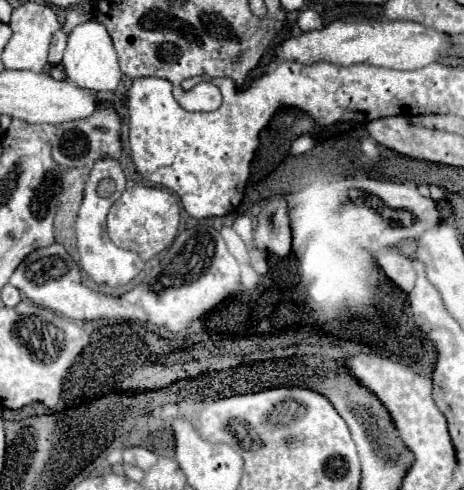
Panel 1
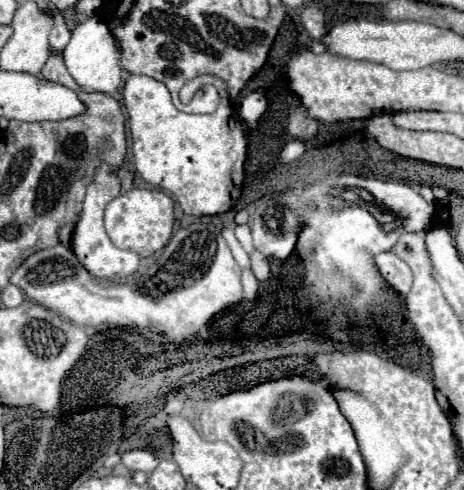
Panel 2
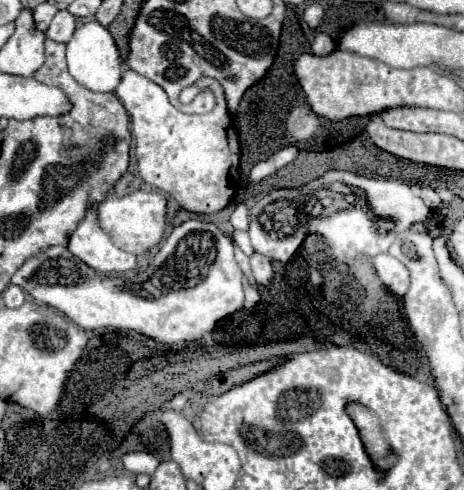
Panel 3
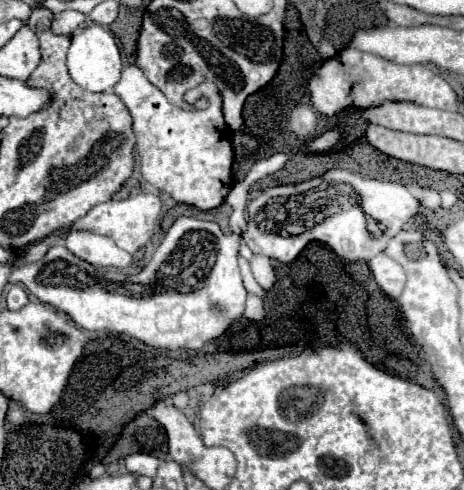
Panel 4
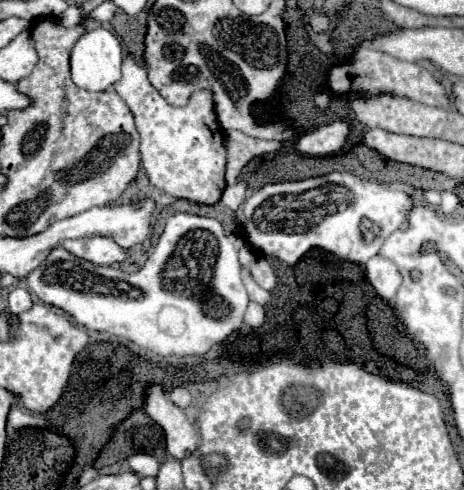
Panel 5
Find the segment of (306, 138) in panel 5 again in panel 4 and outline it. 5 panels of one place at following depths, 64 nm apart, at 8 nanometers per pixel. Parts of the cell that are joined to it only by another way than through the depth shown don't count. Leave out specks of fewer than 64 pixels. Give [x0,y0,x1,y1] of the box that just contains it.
[306,130,340,152]

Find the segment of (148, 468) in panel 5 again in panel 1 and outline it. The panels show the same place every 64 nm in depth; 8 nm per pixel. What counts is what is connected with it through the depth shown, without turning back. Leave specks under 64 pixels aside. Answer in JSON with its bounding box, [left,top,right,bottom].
[124,446,158,470]

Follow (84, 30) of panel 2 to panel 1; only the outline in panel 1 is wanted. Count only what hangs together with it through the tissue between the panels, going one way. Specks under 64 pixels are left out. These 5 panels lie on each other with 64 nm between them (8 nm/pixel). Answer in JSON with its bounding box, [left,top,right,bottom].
[62,22,122,92]

